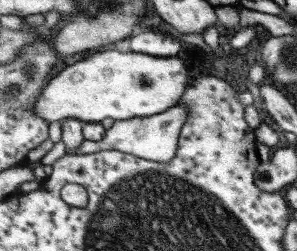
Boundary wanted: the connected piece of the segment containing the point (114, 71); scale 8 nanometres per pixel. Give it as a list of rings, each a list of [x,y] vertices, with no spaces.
[[[107,50],[65,66],[35,103],[35,112],[49,123],[76,118],[96,123],[112,118],[129,120],[159,114],[178,104],[190,87],[187,66],[178,57],[155,57],[147,53]]]

